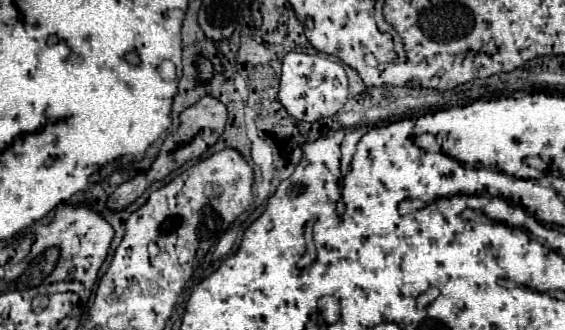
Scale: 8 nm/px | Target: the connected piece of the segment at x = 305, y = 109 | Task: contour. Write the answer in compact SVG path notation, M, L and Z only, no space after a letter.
M288 53L284 57L278 99L294 119L314 123L318 119L332 117L344 107L346 97L348 97L348 79L340 63L332 61L322 53L314 53L314 55Z

